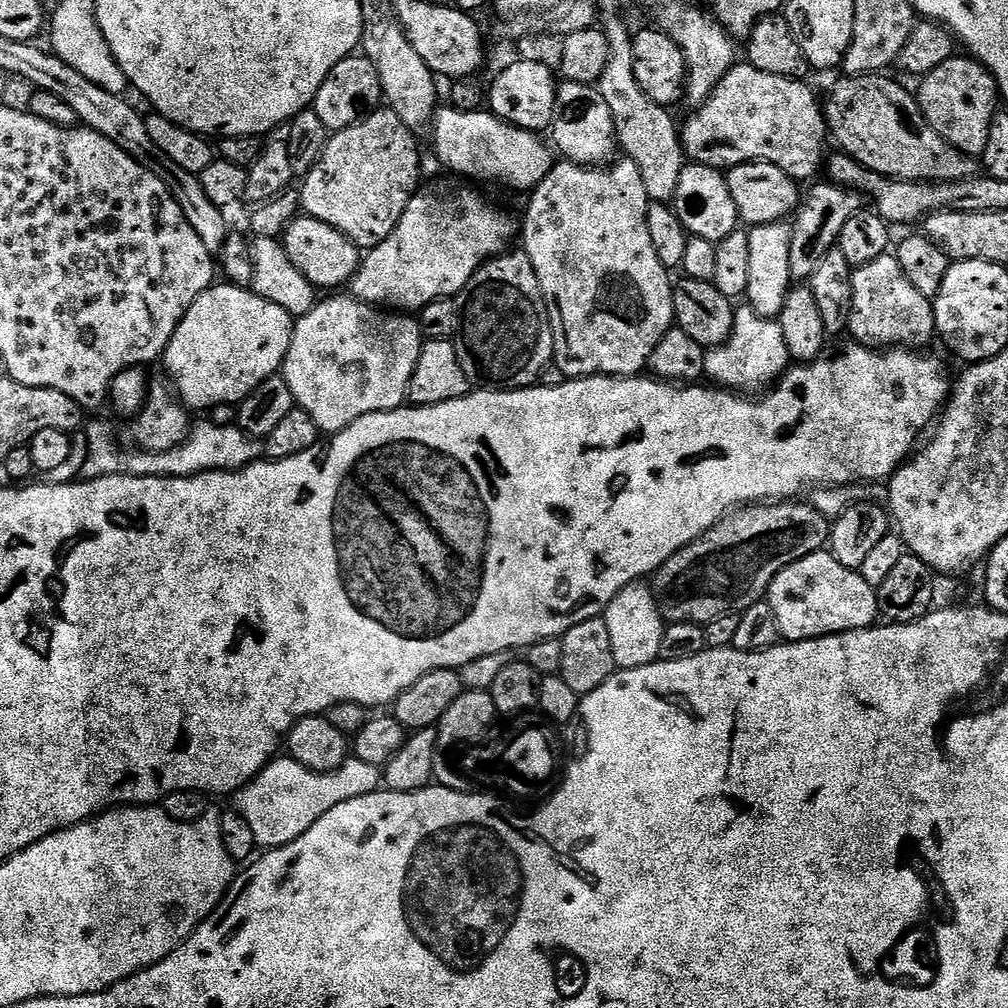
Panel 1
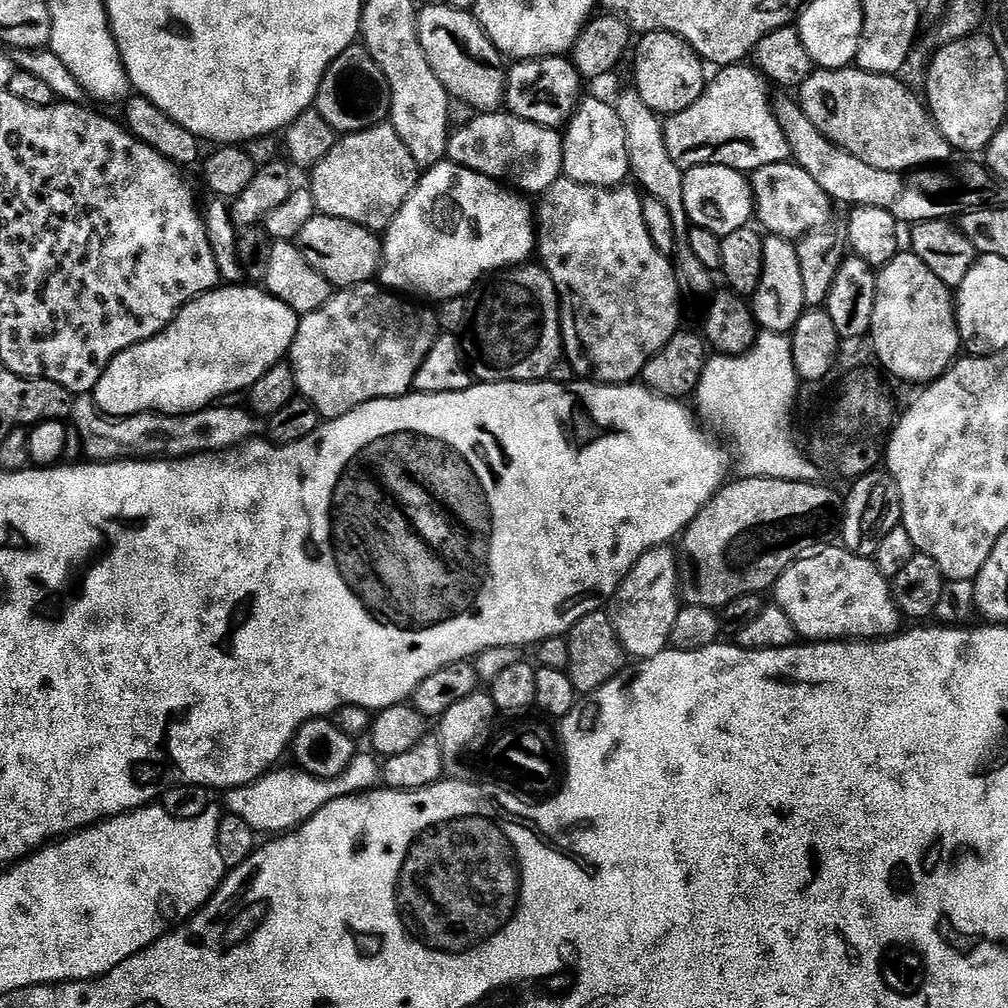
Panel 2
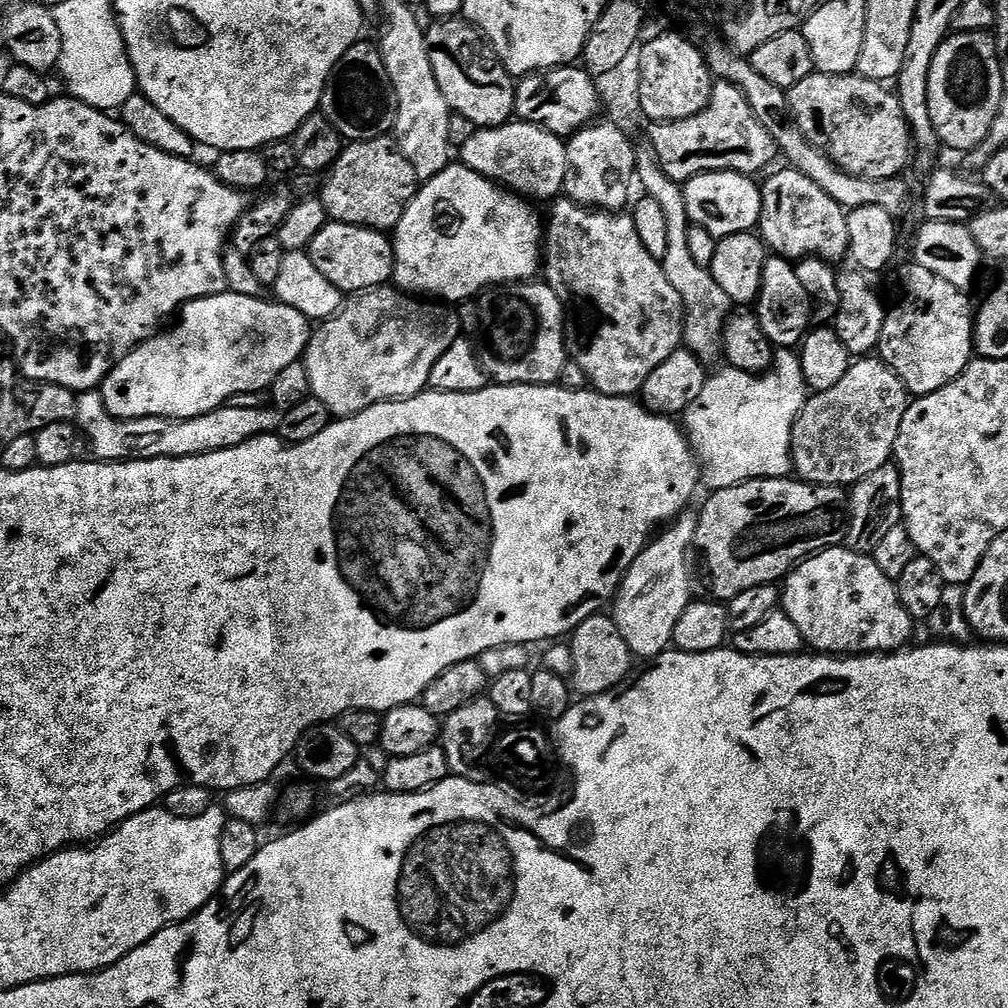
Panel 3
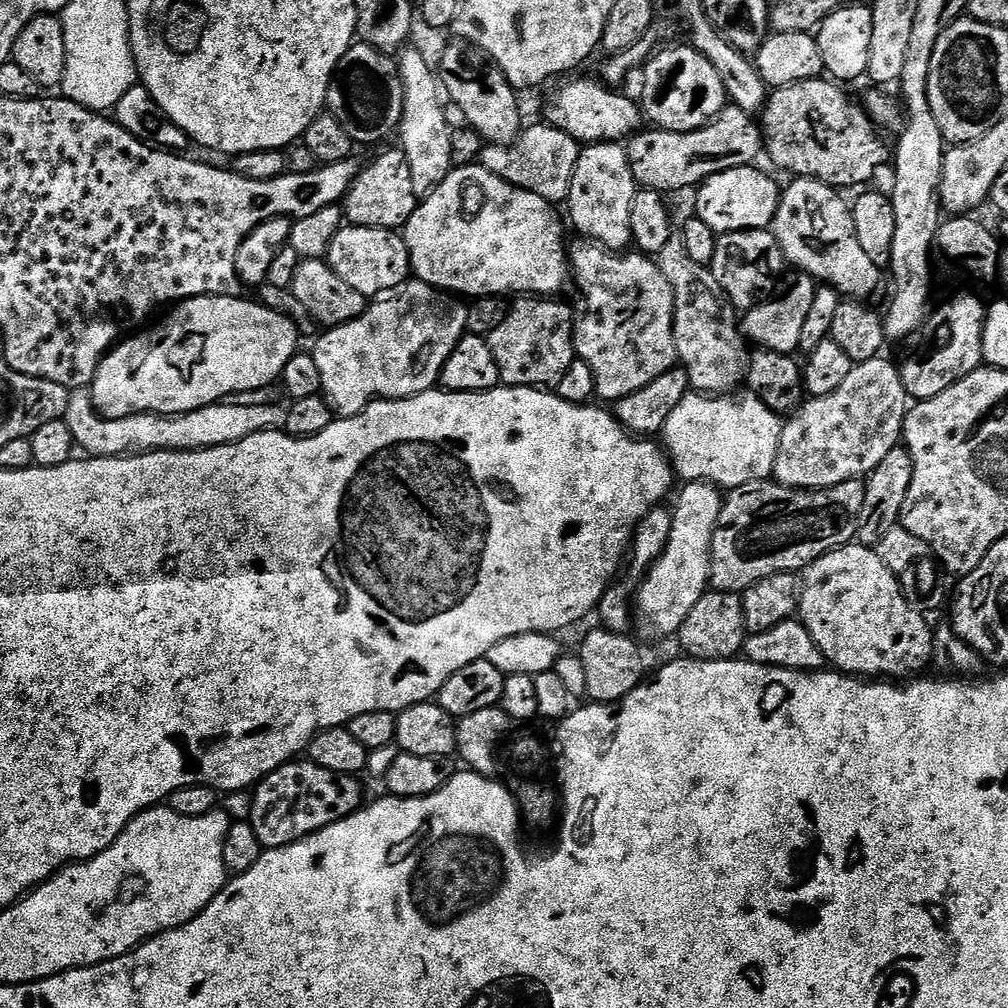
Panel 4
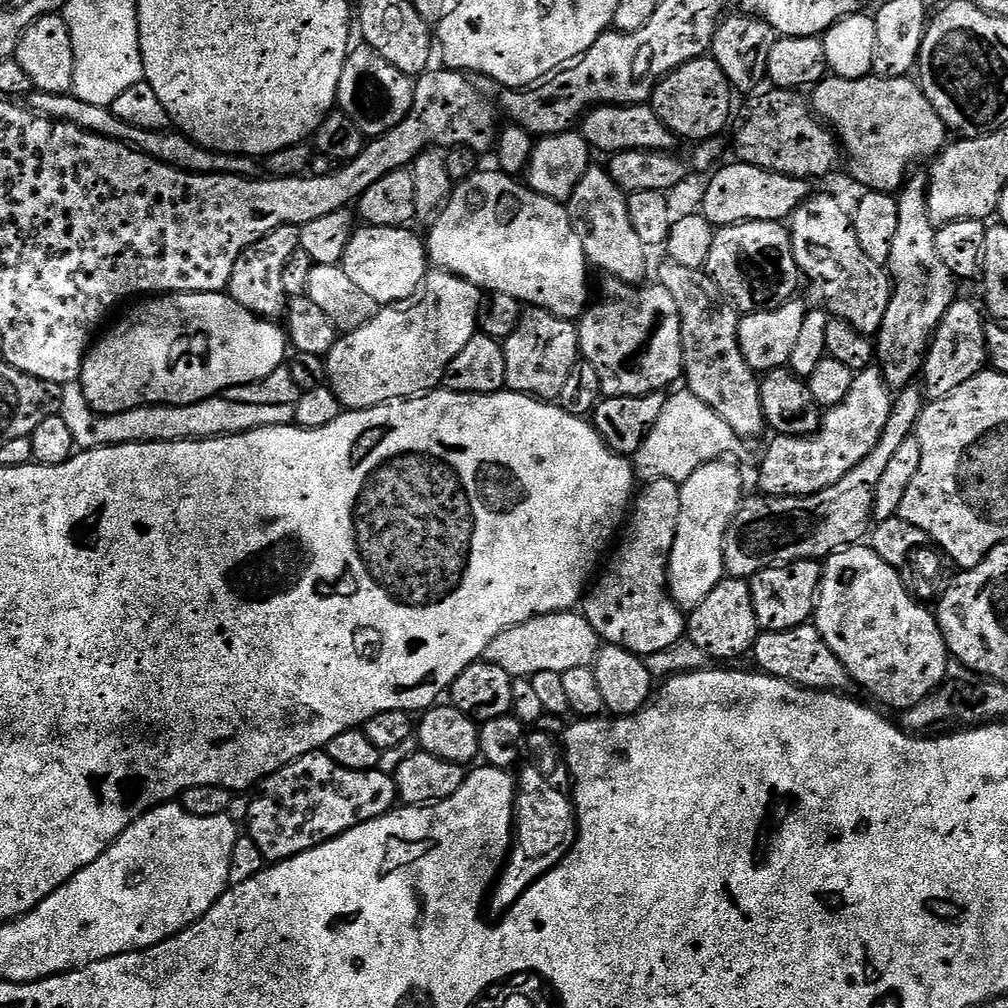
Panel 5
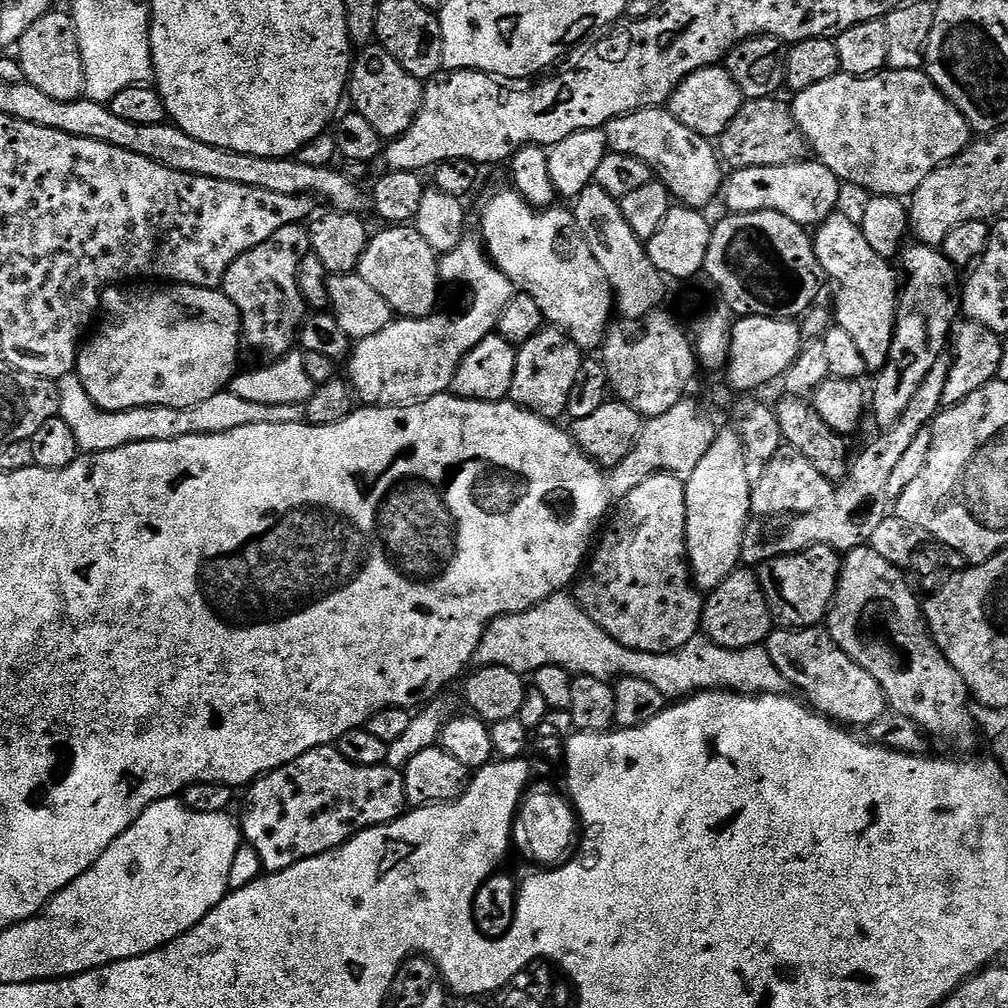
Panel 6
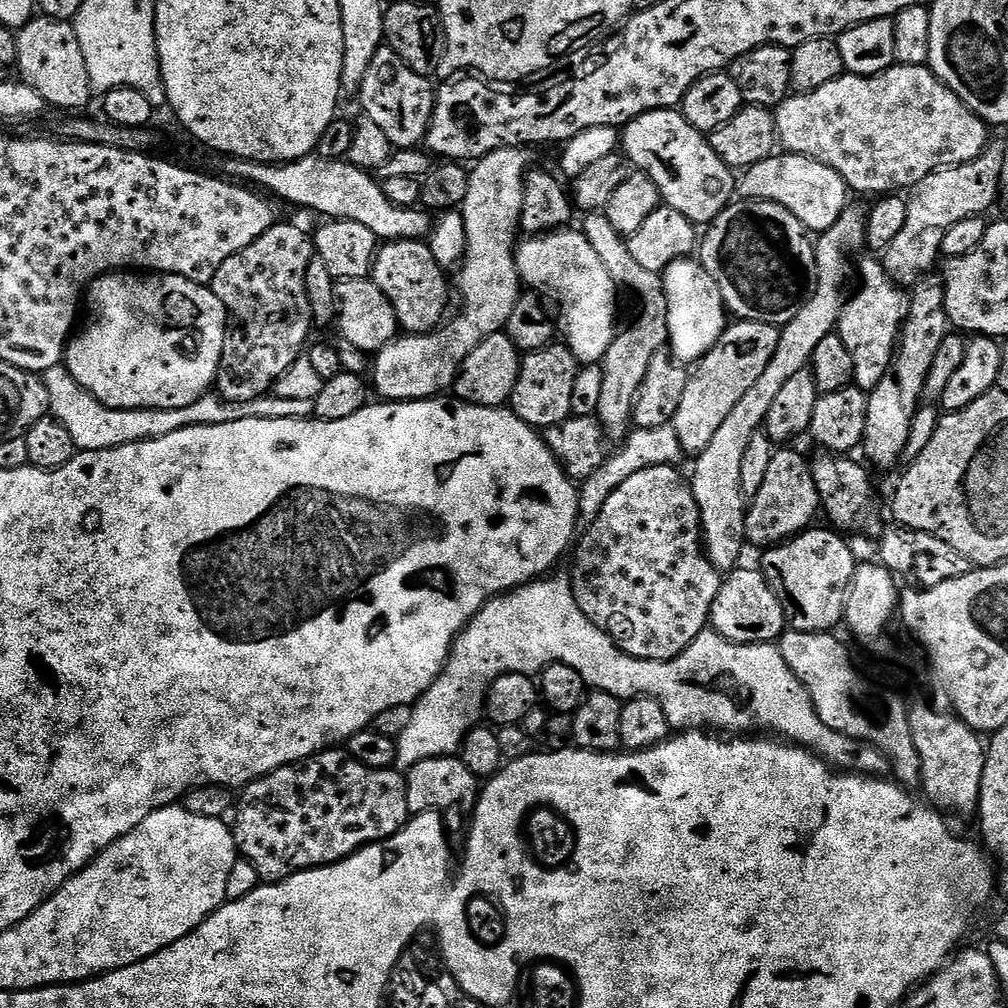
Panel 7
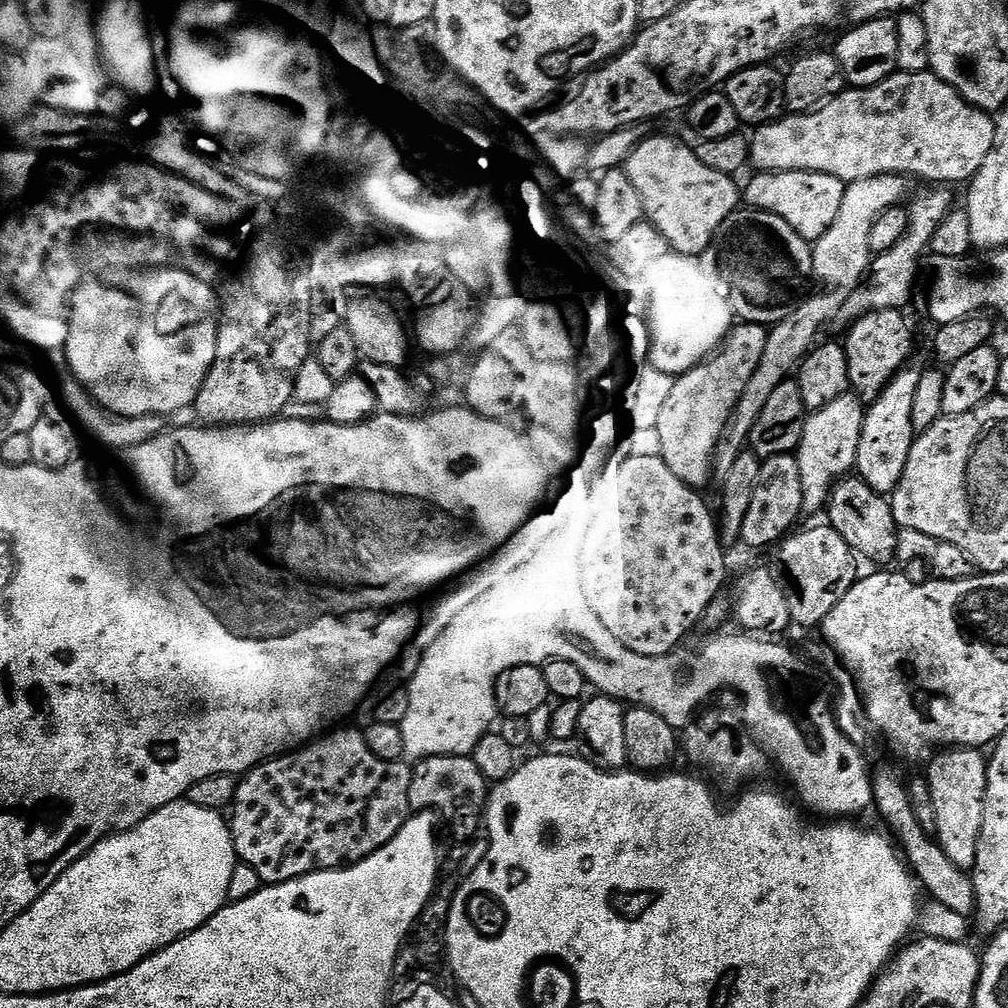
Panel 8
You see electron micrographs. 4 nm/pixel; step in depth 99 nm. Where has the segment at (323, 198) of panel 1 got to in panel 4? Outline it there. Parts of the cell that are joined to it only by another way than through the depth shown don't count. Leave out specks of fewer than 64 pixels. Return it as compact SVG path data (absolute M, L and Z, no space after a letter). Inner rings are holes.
M403 151L384 152L369 168L365 167L357 176L352 189L342 201L344 219L357 228L403 229L414 214L418 197L414 194L414 181L410 178L410 162L406 162Z

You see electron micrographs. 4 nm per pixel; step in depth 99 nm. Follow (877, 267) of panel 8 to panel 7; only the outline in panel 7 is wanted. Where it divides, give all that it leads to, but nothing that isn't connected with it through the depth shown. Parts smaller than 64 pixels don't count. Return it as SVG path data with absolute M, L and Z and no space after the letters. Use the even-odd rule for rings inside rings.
M996 142L989 143L984 152L978 157L965 164L956 164L952 168L939 168L930 173L922 182L918 182L910 190L907 197L908 209L906 210L906 222L898 238L890 242L890 246L882 253L882 263L888 277L894 283L899 284L901 289L912 290L925 279L926 274L936 264L936 259L941 259L942 238L946 238L946 230L954 226L954 222L962 222L962 218L974 218L984 216L992 208L996 195L1000 192L1000 179L1004 176L1004 148Z

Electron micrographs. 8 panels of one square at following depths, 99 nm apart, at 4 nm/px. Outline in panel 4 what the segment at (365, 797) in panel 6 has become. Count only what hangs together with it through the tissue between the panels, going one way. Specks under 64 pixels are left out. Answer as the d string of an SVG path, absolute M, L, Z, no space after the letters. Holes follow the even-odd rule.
M289 762L259 785L250 817L252 829L265 849L297 844L334 822L344 820L361 807L359 779L338 776L311 762Z

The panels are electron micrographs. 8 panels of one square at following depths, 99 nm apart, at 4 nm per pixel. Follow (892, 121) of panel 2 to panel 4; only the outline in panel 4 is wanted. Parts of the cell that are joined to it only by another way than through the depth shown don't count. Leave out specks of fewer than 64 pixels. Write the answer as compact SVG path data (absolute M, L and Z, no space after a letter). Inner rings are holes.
M821 78L818 80L807 80L806 82L798 82L794 86L786 86L785 88L777 88L768 97L768 103L764 106L762 113L762 148L774 163L780 168L785 168L788 172L793 172L791 175L796 178L803 178L805 180L817 180L823 184L830 185L831 188L837 190L845 190L844 188L856 188L859 189L861 186L868 186L872 179L876 176L876 171L883 166L884 163L889 163L890 160L890 148L884 145L884 140L879 131L874 127L871 120L868 118L867 112L864 111L863 107L859 103L856 104L843 92L839 83L833 82L828 78Z

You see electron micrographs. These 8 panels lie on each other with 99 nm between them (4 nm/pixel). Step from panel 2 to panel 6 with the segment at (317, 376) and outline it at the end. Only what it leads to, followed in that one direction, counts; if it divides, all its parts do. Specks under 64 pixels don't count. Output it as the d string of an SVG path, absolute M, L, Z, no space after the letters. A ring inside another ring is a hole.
M465 238L453 252L443 253L439 262L441 285L453 284L457 294L464 296L464 305L461 306L460 312L437 310L431 316L423 316L421 320L396 318L382 330L378 330L378 334L370 334L370 338L355 341L346 360L349 376L347 379L353 393L359 399L361 396L365 405L391 408L428 400L431 396L445 395L451 389L454 370L462 362L462 358L466 358L466 354L474 350L474 346L478 346L482 338L495 333L498 318L514 295L514 285L489 260L483 243L479 239Z

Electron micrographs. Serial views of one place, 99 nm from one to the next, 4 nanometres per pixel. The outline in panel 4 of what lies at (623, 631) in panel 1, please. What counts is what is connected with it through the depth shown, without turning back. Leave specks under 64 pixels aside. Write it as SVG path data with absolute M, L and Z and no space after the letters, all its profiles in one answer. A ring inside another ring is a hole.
M709 482L685 483L684 489L680 492L680 497L676 500L676 508L671 509L672 529L666 550L657 558L656 563L648 569L644 580L640 584L640 593L635 593L634 608L644 619L644 624L652 632L657 632L660 636L675 637L680 631L682 622L686 622L690 610L698 603L698 598L702 598L710 588L710 573L712 570L712 539L714 530L718 526L718 516L722 514L724 496L721 489Z

